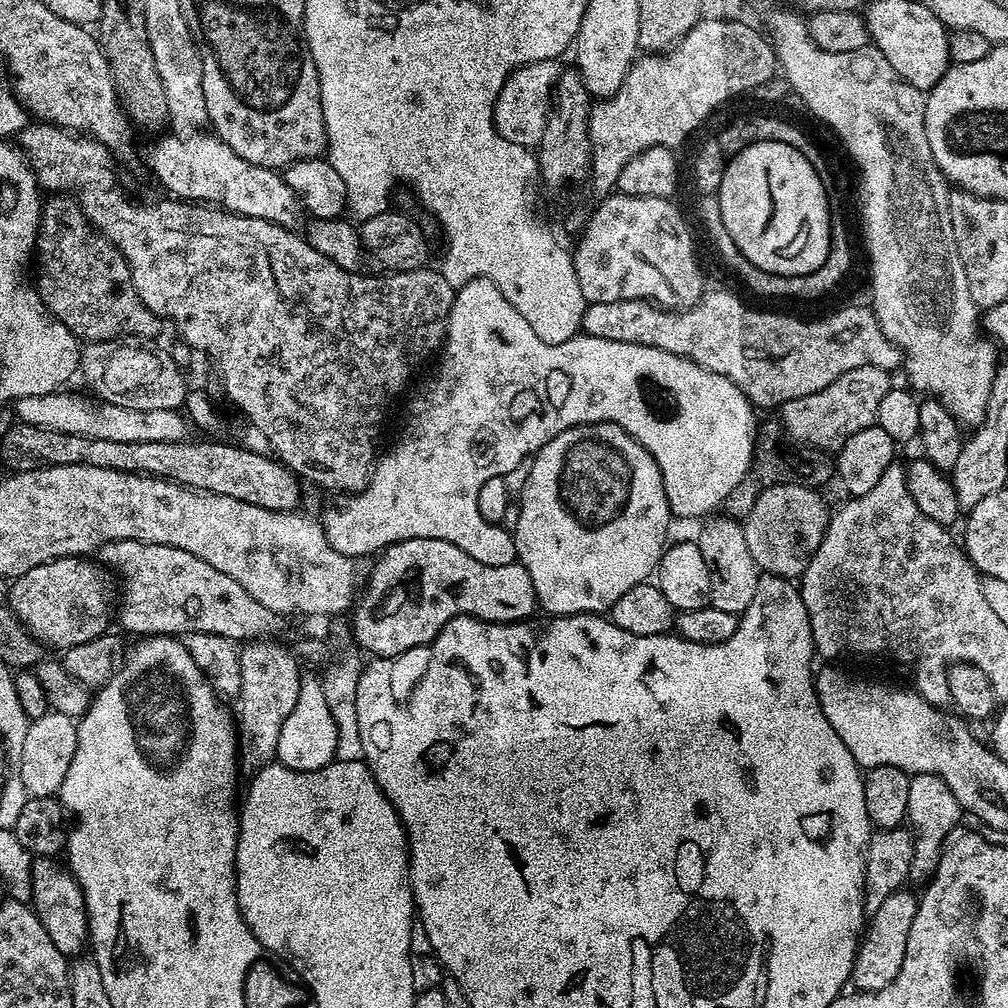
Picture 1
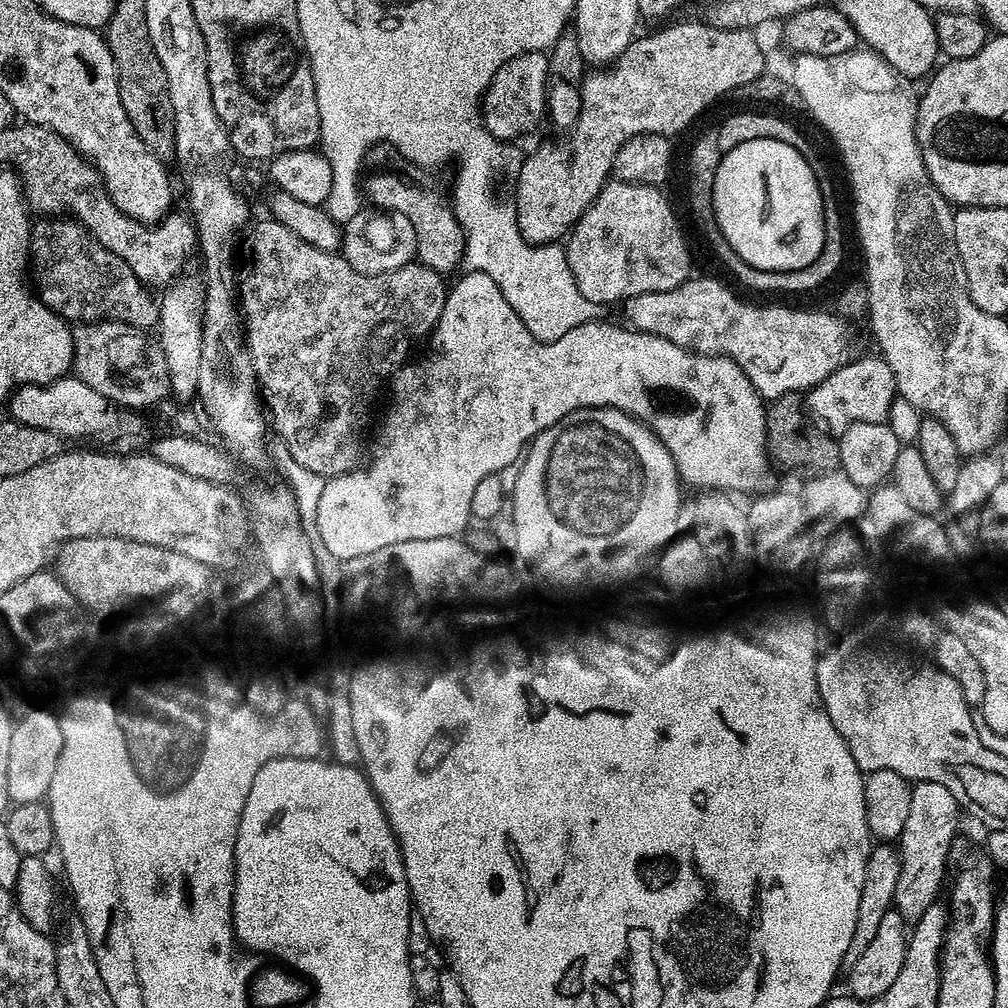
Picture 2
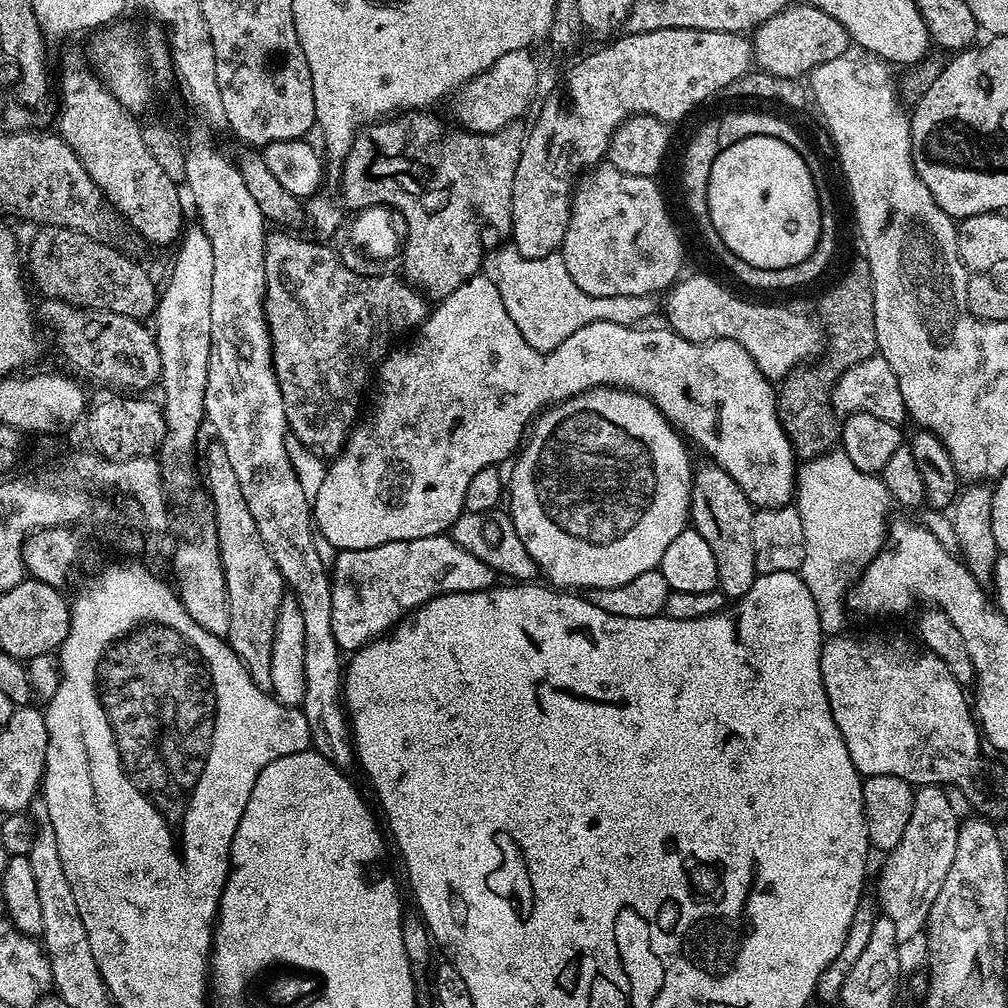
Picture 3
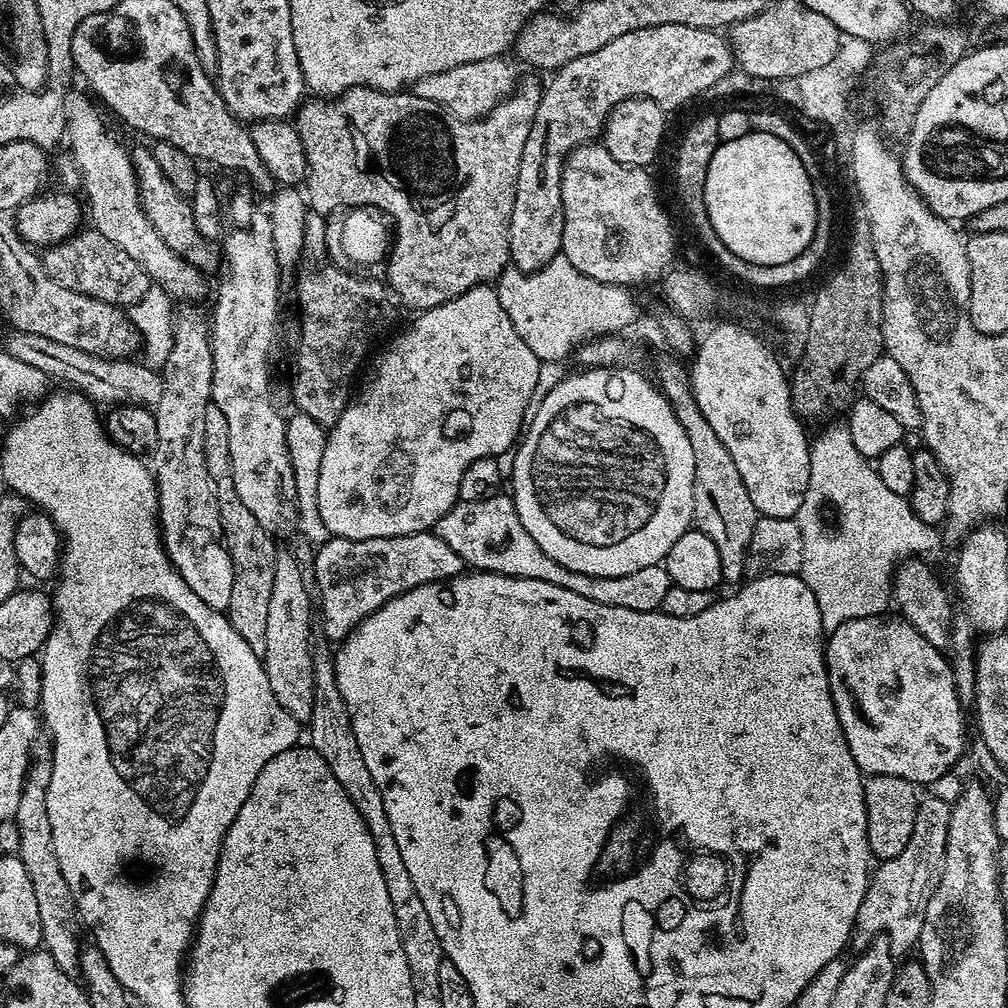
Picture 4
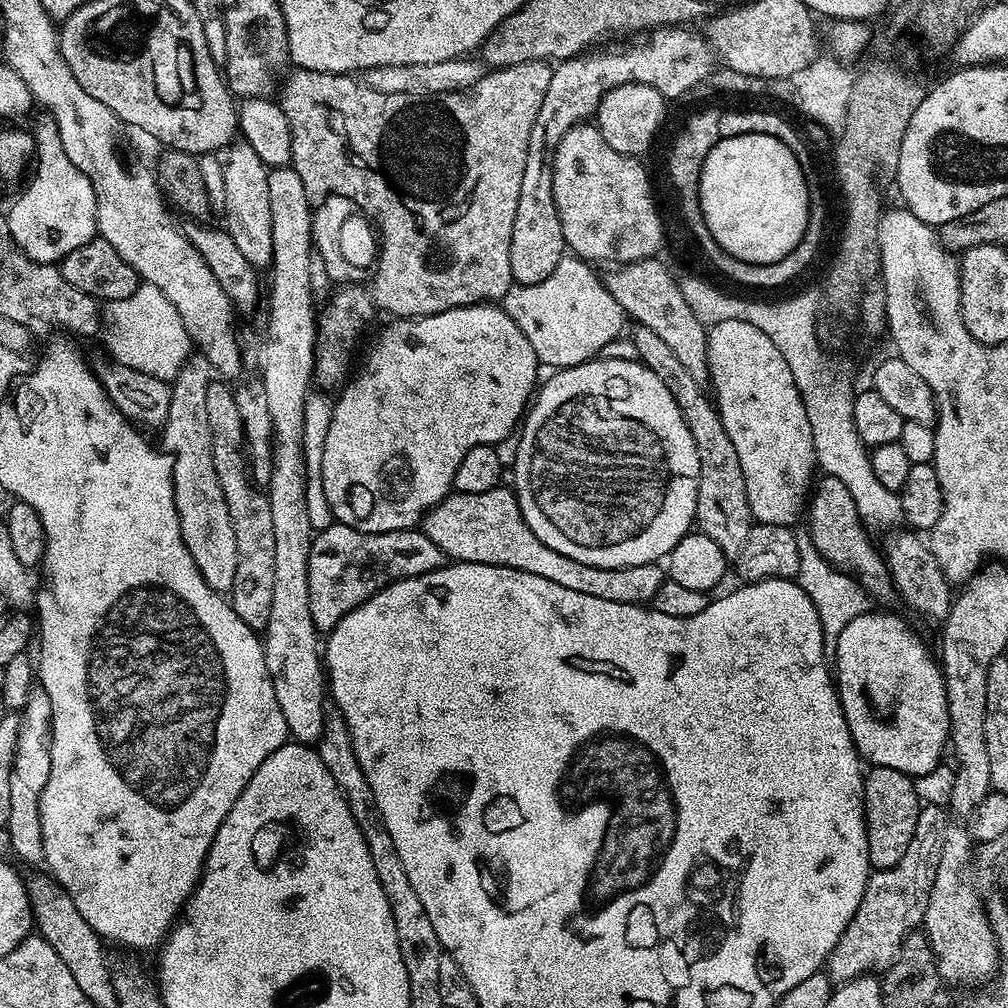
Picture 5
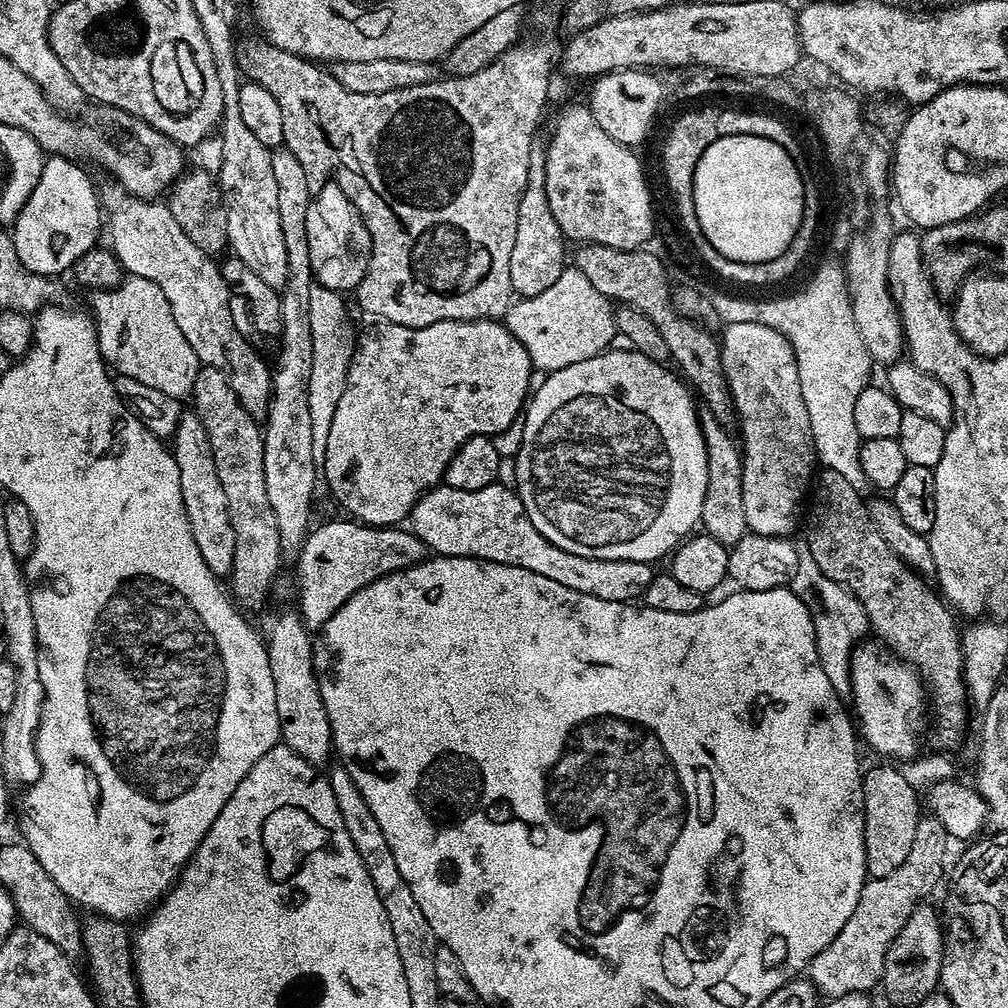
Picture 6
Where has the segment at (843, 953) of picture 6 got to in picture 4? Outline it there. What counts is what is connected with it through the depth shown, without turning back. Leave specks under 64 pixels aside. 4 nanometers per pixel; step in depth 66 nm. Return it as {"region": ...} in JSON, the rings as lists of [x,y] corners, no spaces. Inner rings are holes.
{"region":[[[929,794],[917,803],[914,834],[910,834],[910,842],[906,842],[902,854],[877,863],[871,873],[862,906],[858,906],[856,915],[854,944],[857,944],[857,949],[867,948],[877,936],[883,935],[888,937],[888,947],[897,958],[904,958],[911,948],[913,951],[919,945],[926,906],[940,880],[951,813],[949,804]]]}

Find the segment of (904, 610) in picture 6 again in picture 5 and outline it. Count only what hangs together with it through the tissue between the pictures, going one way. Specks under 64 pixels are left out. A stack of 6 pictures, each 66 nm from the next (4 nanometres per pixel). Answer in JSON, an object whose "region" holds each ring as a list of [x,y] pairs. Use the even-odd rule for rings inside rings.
{"region":[[[821,475],[815,481],[806,505],[806,531],[825,564],[853,576],[869,597],[876,599],[877,596],[878,599],[884,600],[894,592],[892,575],[888,572],[881,549],[872,545],[872,540],[860,521],[860,512],[856,509],[856,504],[857,497],[852,496],[838,478]]]}

